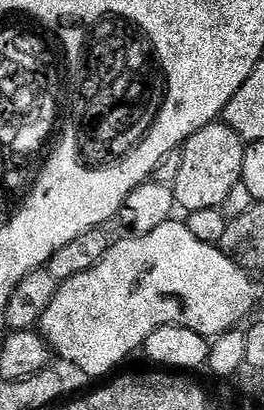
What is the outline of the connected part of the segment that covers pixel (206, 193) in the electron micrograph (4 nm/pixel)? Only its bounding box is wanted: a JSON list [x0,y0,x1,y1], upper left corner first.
[173,121,245,213]

